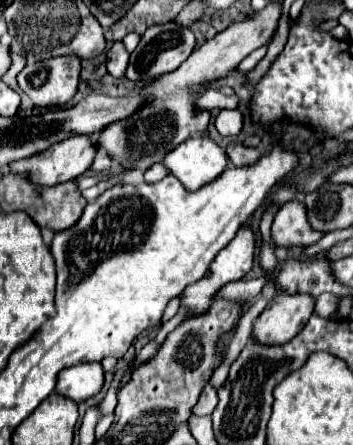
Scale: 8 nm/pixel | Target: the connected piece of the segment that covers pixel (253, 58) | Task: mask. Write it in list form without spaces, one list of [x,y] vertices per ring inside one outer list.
[[[264,45],[257,50],[253,51],[237,66],[237,70],[240,72],[247,72],[254,68],[258,62],[265,56],[267,52],[267,45]]]

